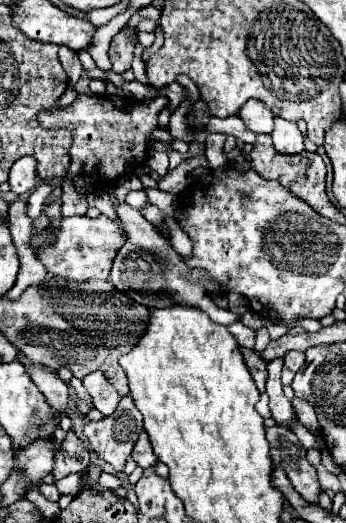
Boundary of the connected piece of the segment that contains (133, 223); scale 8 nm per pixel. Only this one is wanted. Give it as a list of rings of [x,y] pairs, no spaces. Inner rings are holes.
[[[114,185],[106,187],[106,193],[114,205],[114,211],[118,215],[118,219],[124,225],[124,231],[128,233],[128,241],[126,245],[118,251],[112,271],[110,271],[110,281],[112,285],[126,293],[128,297],[132,297],[136,303],[152,309],[152,307],[170,307],[176,303],[184,303],[184,305],[192,305],[192,307],[200,307],[214,323],[220,325],[230,325],[234,323],[238,317],[228,311],[228,309],[220,309],[214,305],[214,301],[208,297],[208,293],[200,287],[200,285],[192,285],[186,279],[186,263],[180,259],[180,255],[172,249],[170,243],[166,243],[166,239],[162,239],[162,235],[158,235],[158,231],[154,231],[154,227],[142,217],[142,213],[138,209],[132,209],[128,203],[120,203],[114,195]]]

